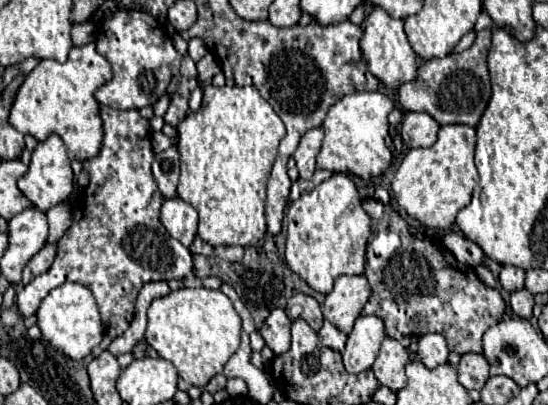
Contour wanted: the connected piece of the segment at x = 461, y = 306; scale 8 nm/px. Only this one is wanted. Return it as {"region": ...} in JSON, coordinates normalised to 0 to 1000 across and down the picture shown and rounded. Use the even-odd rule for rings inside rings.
{"region":[[[670,486],[670,491],[662,491],[662,511],[666,511],[666,521],[670,521],[673,531],[677,531],[677,541],[681,541],[681,570],[714,570],[714,575],[724,575],[724,580],[728,580],[728,590],[732,590],[732,610],[728,610],[728,615],[724,615],[724,620],[721,620],[721,625],[714,630],[714,640],[710,640],[710,649],[706,649],[706,654],[703,654],[703,659],[699,659],[695,669],[666,669],[666,684],[670,684],[670,694],[673,694],[673,704],[677,704],[677,738],[673,738],[673,748],[666,753],[666,763],[662,763],[662,778],[684,778],[684,783],[695,783],[695,788],[703,793],[703,822],[706,822],[710,832],[717,832],[717,837],[724,837],[724,842],[728,842],[732,832],[739,832],[739,827],[746,827],[746,832],[768,832],[768,827],[779,827],[779,822],[805,822],[805,827],[808,827],[808,832],[816,837],[816,852],[819,852],[819,867],[830,867],[830,872],[838,872],[838,877],[845,877],[845,872],[878,872],[878,867],[881,867],[881,847],[878,847],[878,832],[881,832],[881,822],[885,822],[885,817],[892,812],[892,807],[900,807],[900,802],[907,802],[907,798],[914,793],[914,778],[918,778],[918,768],[922,768],[922,743],[918,743],[918,733],[914,733],[914,723],[911,723],[907,714],[900,714],[900,709],[889,709],[889,704],[885,704],[885,699],[881,699],[881,694],[878,694],[878,689],[870,684],[870,674],[867,674],[867,664],[863,664],[863,659],[856,659],[856,654],[849,654],[849,649],[841,649],[841,644],[834,644],[834,640],[830,640],[830,635],[827,635],[827,630],[823,630],[823,625],[819,625],[819,620],[816,620],[816,615],[812,615],[812,610],[805,605],[805,590],[794,590],[794,585],[786,585],[786,590],[783,590],[783,585],[779,585],[776,575],[765,575],[765,580],[754,580],[754,575],[746,570],[746,560],[750,560],[750,556],[746,556],[746,551],[743,551],[743,546],[739,546],[739,541],[735,541],[735,536],[732,536],[732,531],[728,531],[728,526],[724,526],[724,521],[721,521],[717,511],[714,511],[714,506],[699,506],[699,501],[692,501],[692,496],[684,496],[684,491],[677,491],[677,486]],[[794,620],[816,620],[816,649],[805,649],[805,654],[801,654],[801,649],[786,649],[786,630],[790,630]]]}

